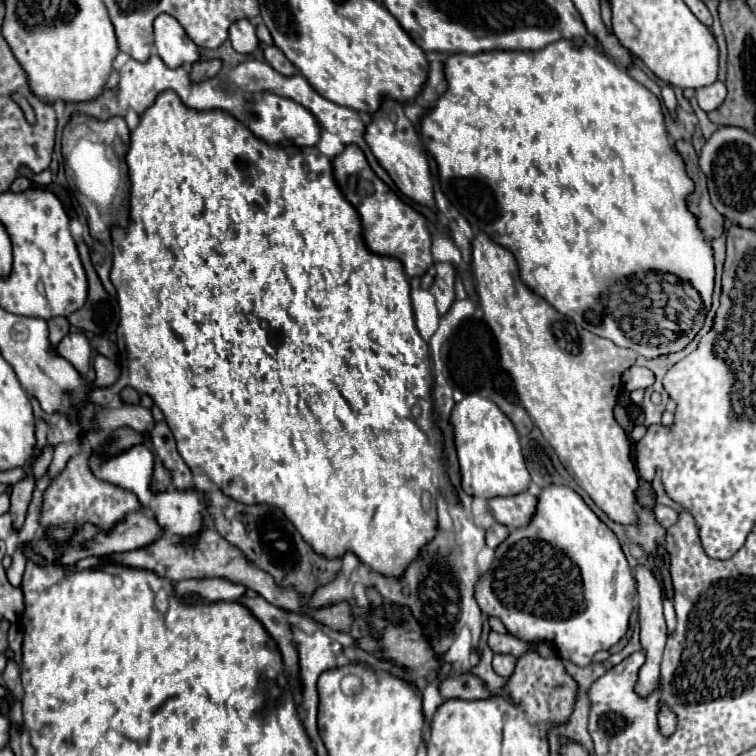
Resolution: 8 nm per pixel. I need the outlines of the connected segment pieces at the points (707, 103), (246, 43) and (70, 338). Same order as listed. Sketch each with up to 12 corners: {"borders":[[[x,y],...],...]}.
{"borders":[[[719,80],[697,90],[697,102],[705,112],[725,102],[727,88]],[[249,20],[229,28],[229,40],[239,54],[259,48],[255,28]],[[69,332],[57,352],[79,374],[87,374],[91,344],[83,332]]]}

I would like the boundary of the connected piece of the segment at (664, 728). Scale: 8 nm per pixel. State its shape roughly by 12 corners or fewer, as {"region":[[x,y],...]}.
{"region":[[665,704],[659,712],[659,728],[665,736],[675,730],[675,714]]}

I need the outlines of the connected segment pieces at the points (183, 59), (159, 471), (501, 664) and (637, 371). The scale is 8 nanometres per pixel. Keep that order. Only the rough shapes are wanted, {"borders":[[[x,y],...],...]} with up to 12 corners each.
{"borders":[[[173,16],[155,18],[157,54],[169,68],[195,64],[201,50]],[[161,462],[155,466],[155,488],[171,486],[169,472]],[[495,654],[493,670],[509,678],[515,668],[515,656]],[[631,366],[623,374],[629,392],[653,386],[655,374],[649,368]]]}

